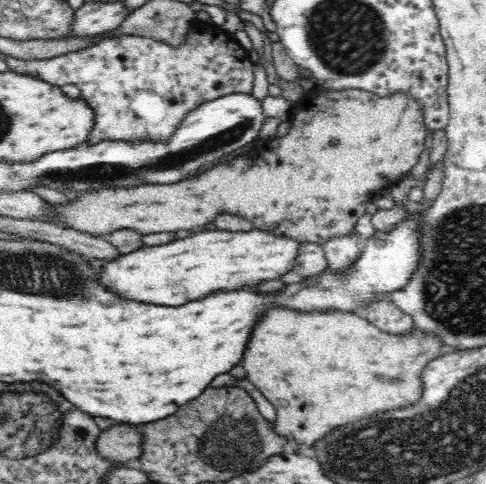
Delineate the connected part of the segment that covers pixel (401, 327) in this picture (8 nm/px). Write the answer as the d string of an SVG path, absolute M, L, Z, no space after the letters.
M390 301L370 305L367 320L388 334L410 334L414 330L412 318L402 314L402 310Z

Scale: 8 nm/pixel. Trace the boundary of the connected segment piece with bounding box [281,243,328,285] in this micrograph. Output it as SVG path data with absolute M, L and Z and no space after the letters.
M302 243L297 256L297 267L291 273L286 273L282 282L303 283L306 279L321 277L328 268L325 252L321 245Z

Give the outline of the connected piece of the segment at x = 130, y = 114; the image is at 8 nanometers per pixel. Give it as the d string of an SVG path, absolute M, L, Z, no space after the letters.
M200 22L189 30L189 37L187 43L181 47L172 47L164 41L157 41L150 37L136 36L134 34L126 34L125 32L112 31L106 36L100 37L98 42L94 42L92 46L88 48L82 48L82 50L76 50L76 52L68 52L68 54L62 54L55 56L48 60L40 60L34 58L34 60L22 60L21 58L14 58L13 56L4 56L4 61L10 71L17 74L32 74L37 76L44 82L52 84L56 87L64 87L65 85L75 85L81 90L82 99L86 100L86 103L90 107L94 108L96 112L96 126L92 129L91 135L88 137L88 144L98 144L100 140L138 140L138 138L155 138L155 140L168 140L174 132L176 132L176 125L180 125L188 112L194 111L194 108L199 105L205 104L222 98L224 96L230 96L230 94L252 94L254 88L254 62L250 60L249 52L246 51L237 41L218 26L218 25L203 25Z

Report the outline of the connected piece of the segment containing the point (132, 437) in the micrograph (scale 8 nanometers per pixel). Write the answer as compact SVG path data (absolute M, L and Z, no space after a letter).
M117 422L100 433L95 447L100 456L122 466L129 466L135 464L143 453L143 440L144 436L138 426Z

